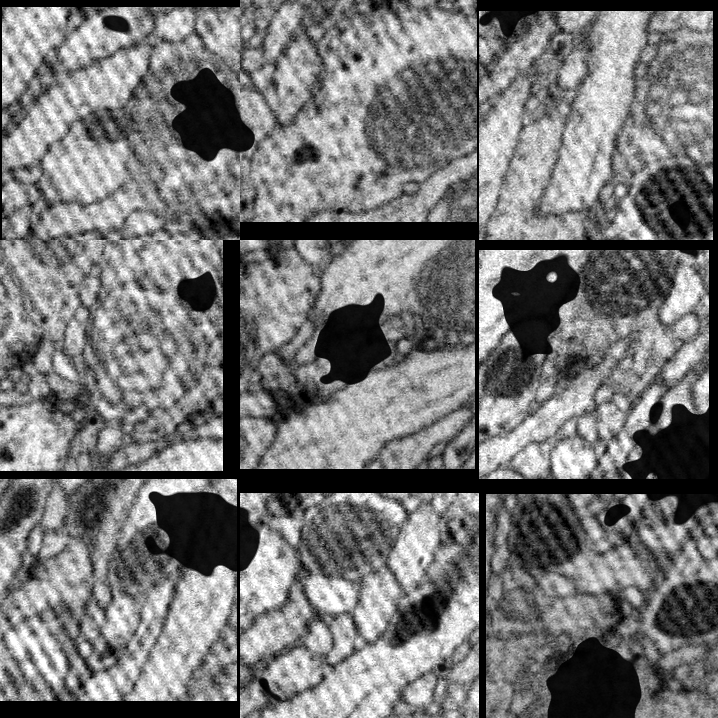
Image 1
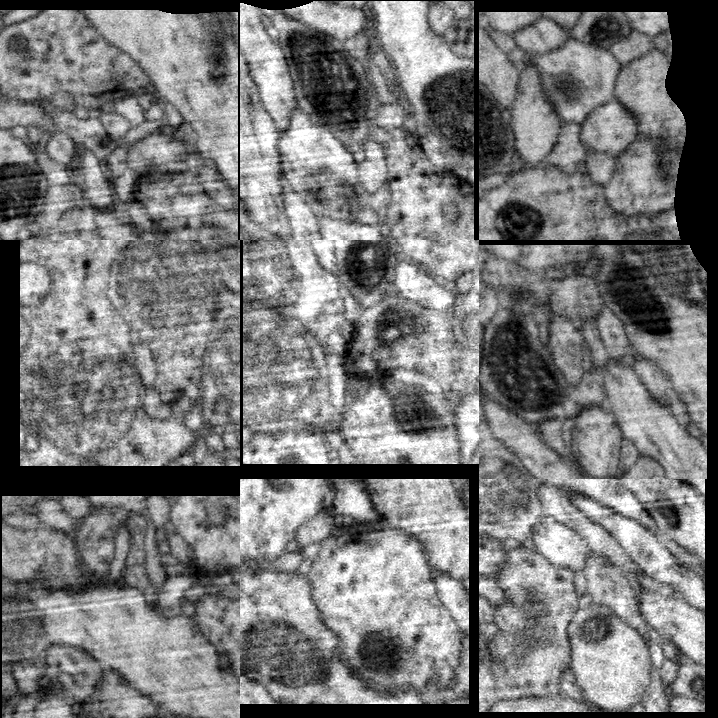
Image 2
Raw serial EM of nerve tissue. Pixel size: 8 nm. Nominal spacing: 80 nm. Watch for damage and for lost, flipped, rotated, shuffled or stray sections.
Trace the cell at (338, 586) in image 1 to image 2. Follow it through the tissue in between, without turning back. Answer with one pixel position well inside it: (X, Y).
(612, 127)

